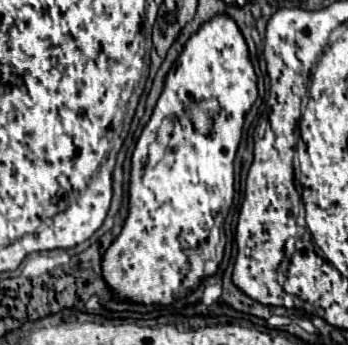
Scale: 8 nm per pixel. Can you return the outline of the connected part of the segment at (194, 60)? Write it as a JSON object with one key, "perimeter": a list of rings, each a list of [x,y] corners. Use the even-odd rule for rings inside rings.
{"perimeter":[[[215,16],[213,20],[205,22],[199,28],[199,32],[195,32],[187,40],[173,70],[167,74],[165,88],[157,100],[153,116],[137,140],[137,146],[133,152],[131,186],[129,186],[129,216],[123,224],[121,234],[103,256],[103,276],[117,300],[131,300],[131,302],[143,302],[143,304],[171,304],[177,300],[179,284],[189,270],[189,260],[185,256],[185,250],[191,246],[197,246],[199,242],[205,242],[209,236],[209,230],[215,224],[215,214],[223,212],[225,216],[232,206],[235,194],[233,165],[235,152],[241,140],[245,114],[253,106],[255,98],[257,98],[257,76],[249,60],[247,44],[237,24],[231,18]],[[201,98],[215,98],[219,102],[219,114],[215,116],[215,126],[211,130],[211,136],[199,134],[193,128],[191,120],[187,120],[187,110],[185,110],[187,104],[199,102]],[[163,118],[171,118],[175,126],[173,126],[173,134],[167,144],[165,156],[161,158],[159,164],[151,168],[149,144],[153,142]]]}

